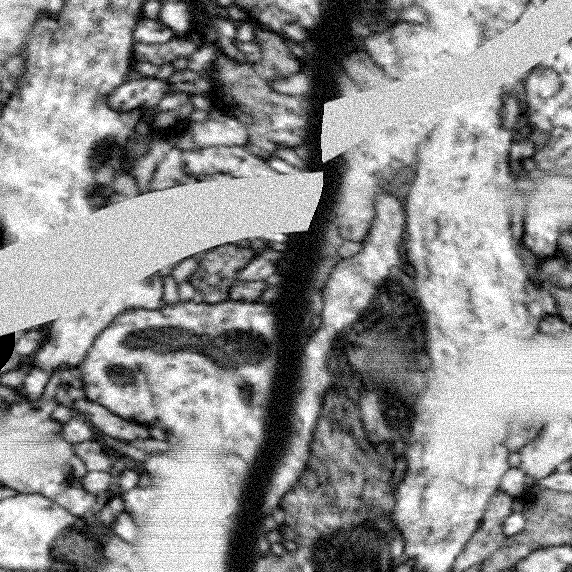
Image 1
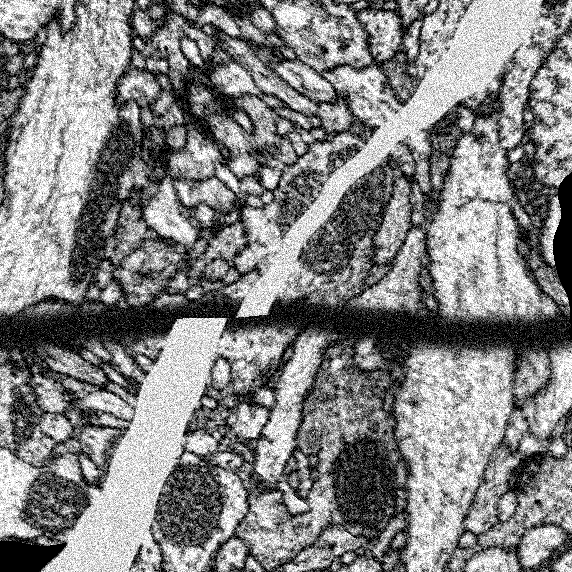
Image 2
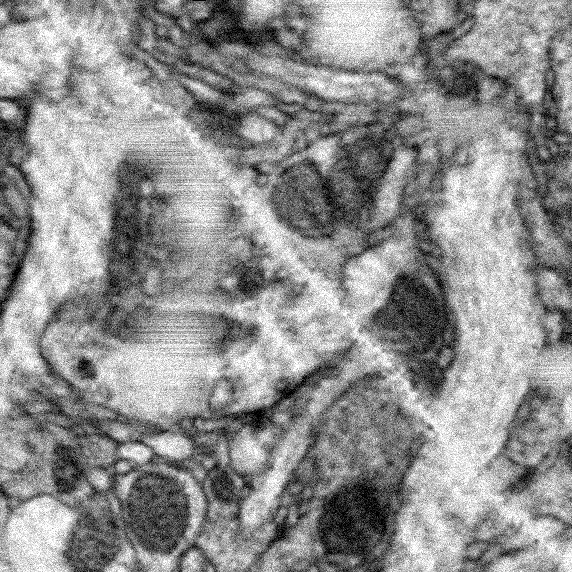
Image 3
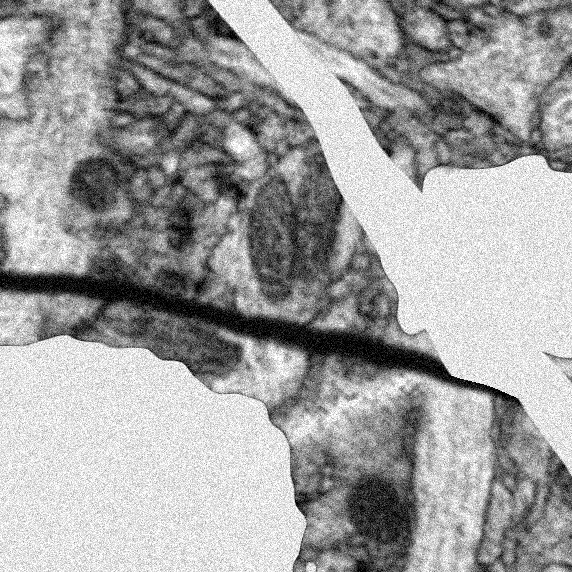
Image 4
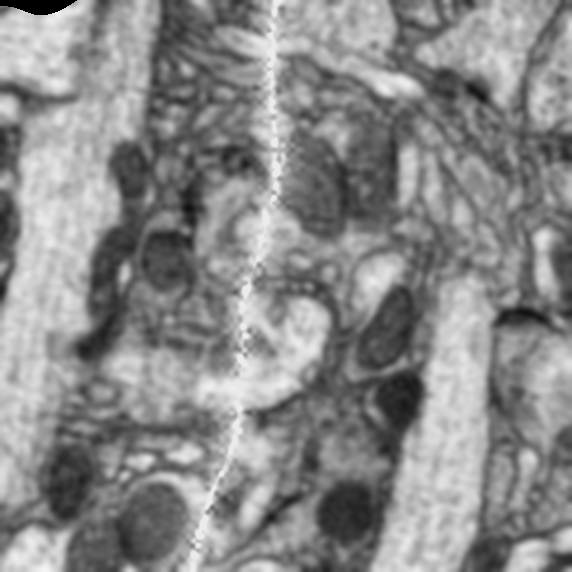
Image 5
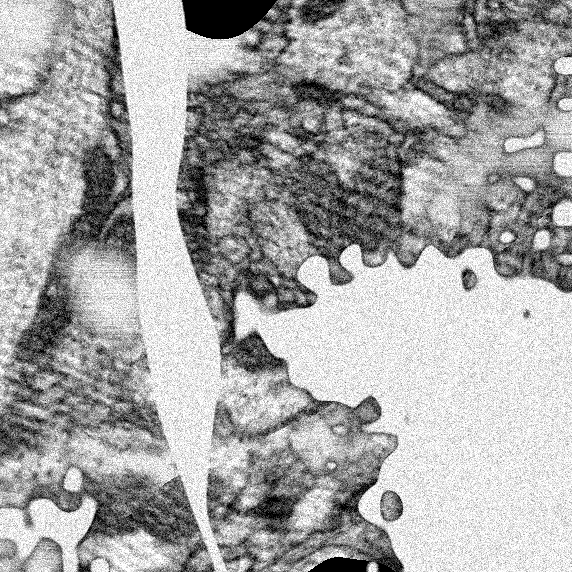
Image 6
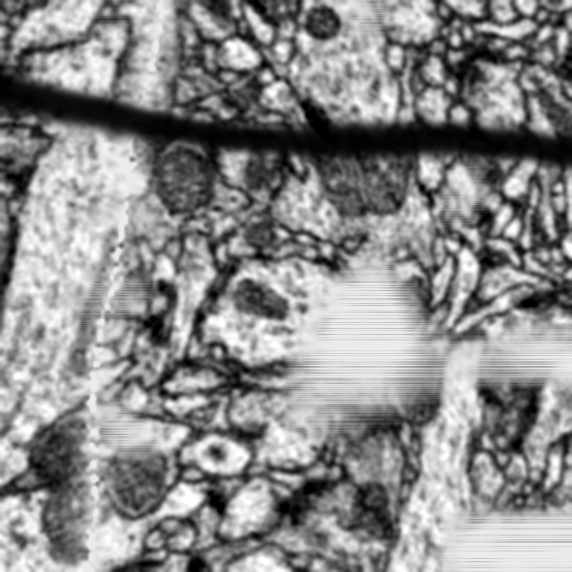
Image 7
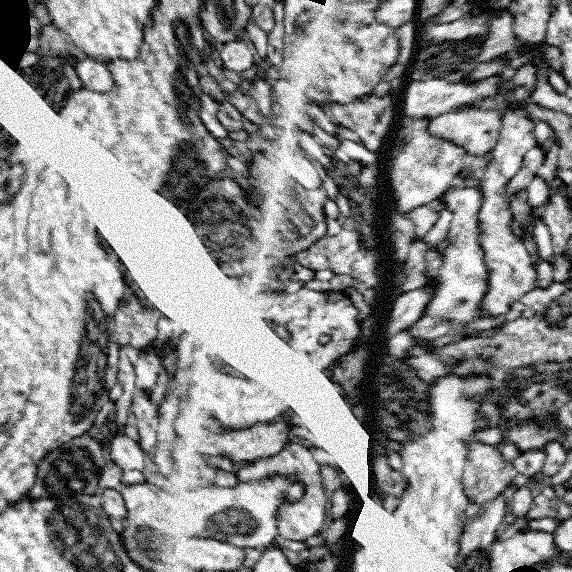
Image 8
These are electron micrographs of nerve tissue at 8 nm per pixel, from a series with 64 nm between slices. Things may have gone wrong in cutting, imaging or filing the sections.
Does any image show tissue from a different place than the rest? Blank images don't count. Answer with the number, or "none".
none

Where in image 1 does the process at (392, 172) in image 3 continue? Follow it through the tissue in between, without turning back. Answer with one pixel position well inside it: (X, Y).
(356, 212)

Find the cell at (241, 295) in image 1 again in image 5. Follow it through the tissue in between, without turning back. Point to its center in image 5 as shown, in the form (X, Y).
(195, 314)

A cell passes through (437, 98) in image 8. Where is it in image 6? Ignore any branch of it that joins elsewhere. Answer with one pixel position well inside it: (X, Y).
(419, 109)

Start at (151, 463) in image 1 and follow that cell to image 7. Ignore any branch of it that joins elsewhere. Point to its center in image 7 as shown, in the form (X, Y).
(133, 399)

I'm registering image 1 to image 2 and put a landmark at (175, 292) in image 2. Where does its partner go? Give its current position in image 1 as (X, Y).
(249, 286)

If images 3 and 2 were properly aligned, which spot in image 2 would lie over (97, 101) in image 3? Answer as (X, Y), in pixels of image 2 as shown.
(98, 47)

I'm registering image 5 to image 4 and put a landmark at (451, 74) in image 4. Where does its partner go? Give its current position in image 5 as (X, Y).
(441, 49)

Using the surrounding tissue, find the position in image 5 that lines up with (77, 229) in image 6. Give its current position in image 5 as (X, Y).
(116, 240)

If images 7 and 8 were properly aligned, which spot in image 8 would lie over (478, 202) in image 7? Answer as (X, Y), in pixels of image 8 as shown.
(480, 200)

